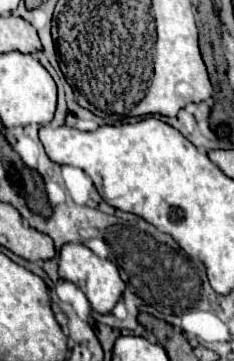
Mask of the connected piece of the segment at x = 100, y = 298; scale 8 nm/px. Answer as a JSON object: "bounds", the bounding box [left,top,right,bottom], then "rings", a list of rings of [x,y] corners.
{"bounds":[59,243,125,313],"rings":[[[65,243],[61,247],[61,251],[59,251],[59,277],[75,283],[89,299],[91,309],[97,313],[111,313],[111,309],[115,307],[115,303],[119,301],[119,297],[125,289],[125,283],[121,281],[117,267],[109,259],[97,257],[83,243]]]}

